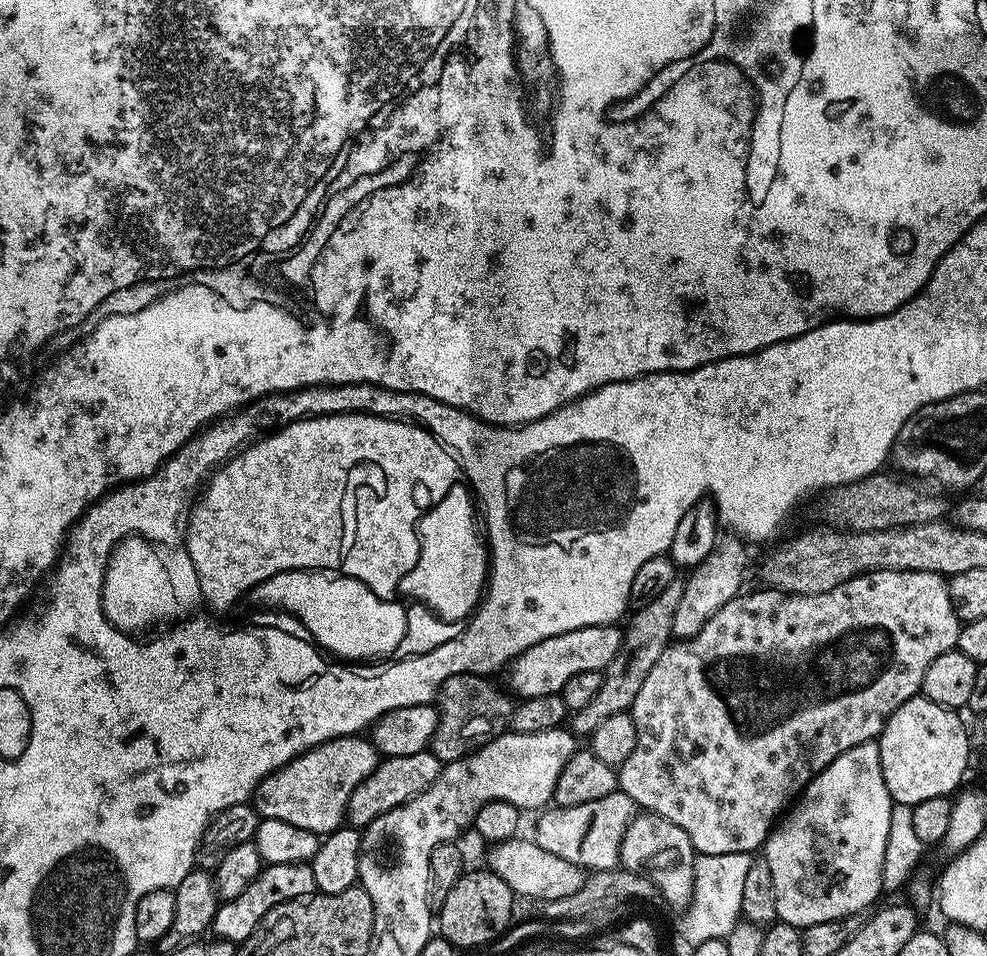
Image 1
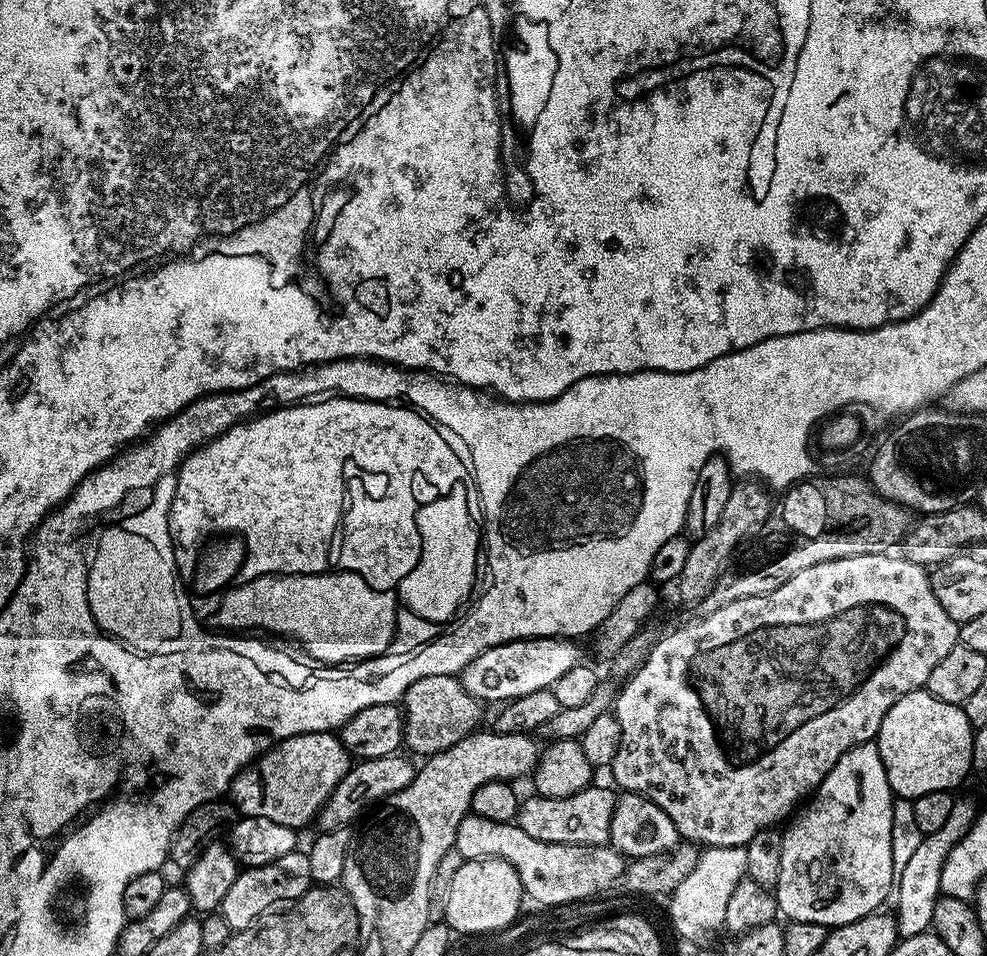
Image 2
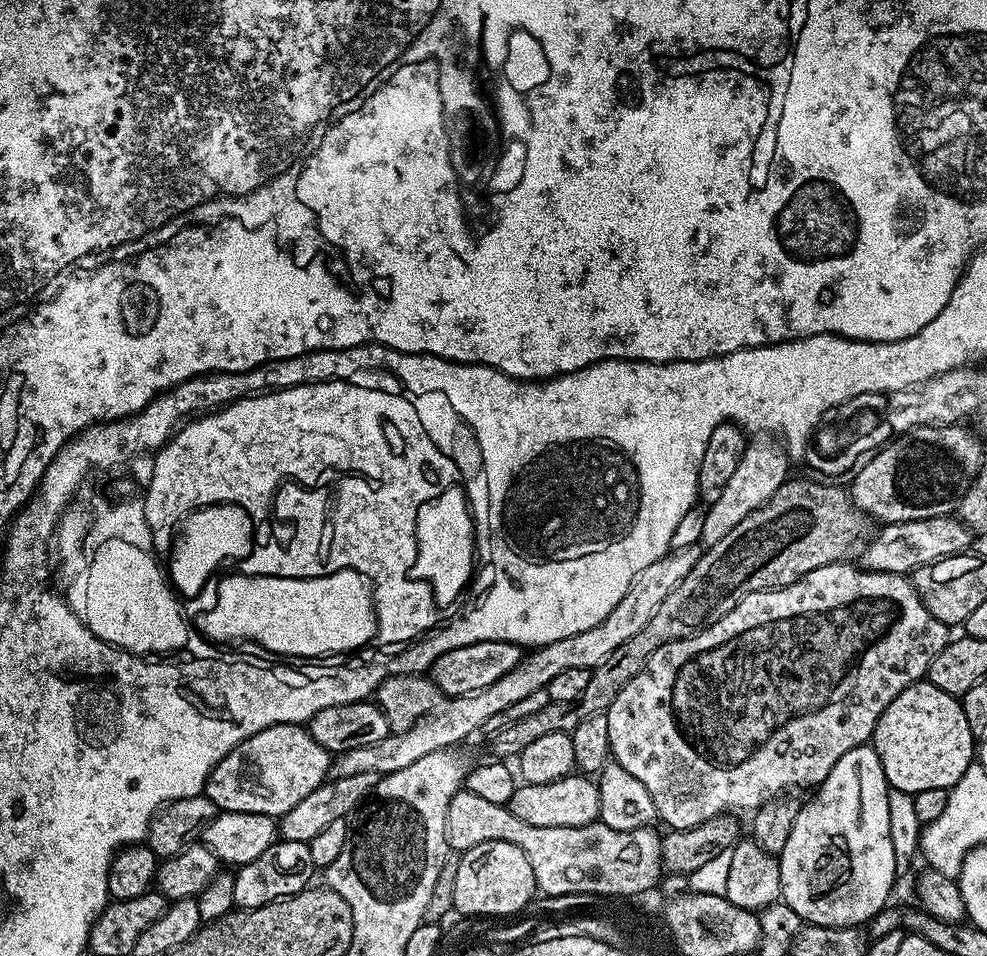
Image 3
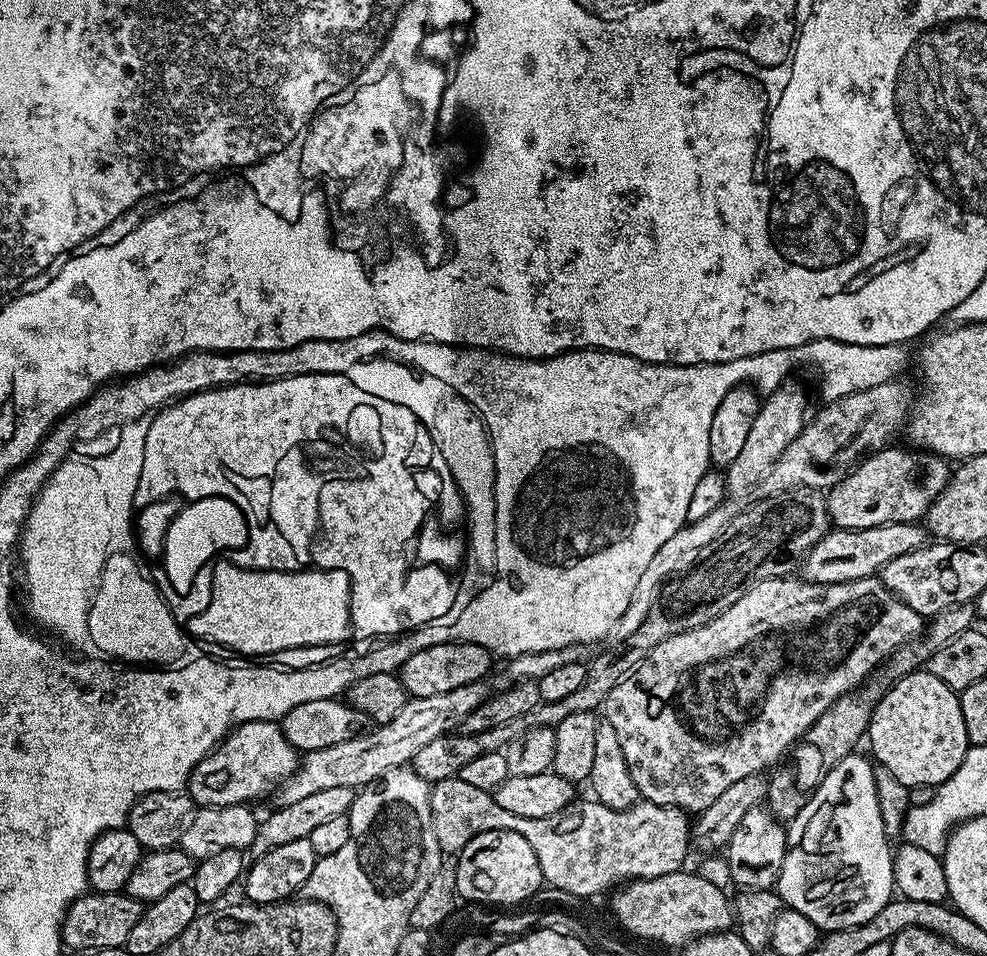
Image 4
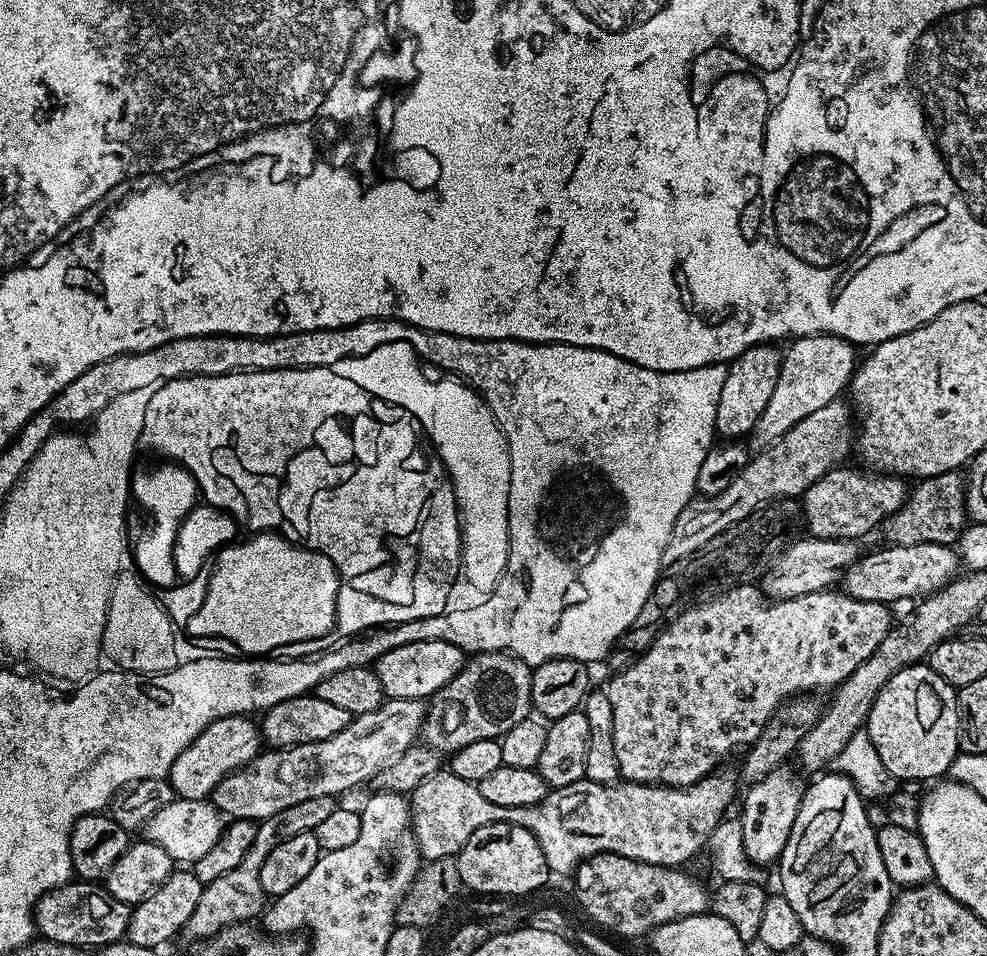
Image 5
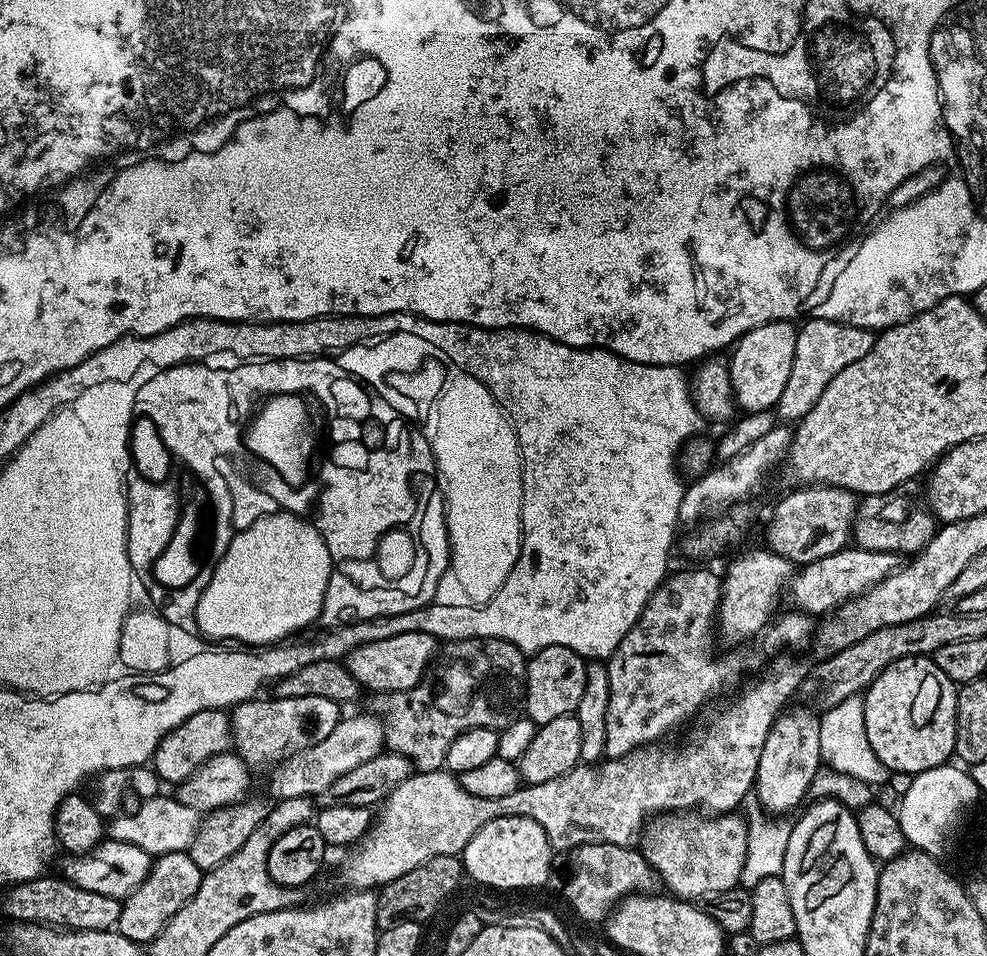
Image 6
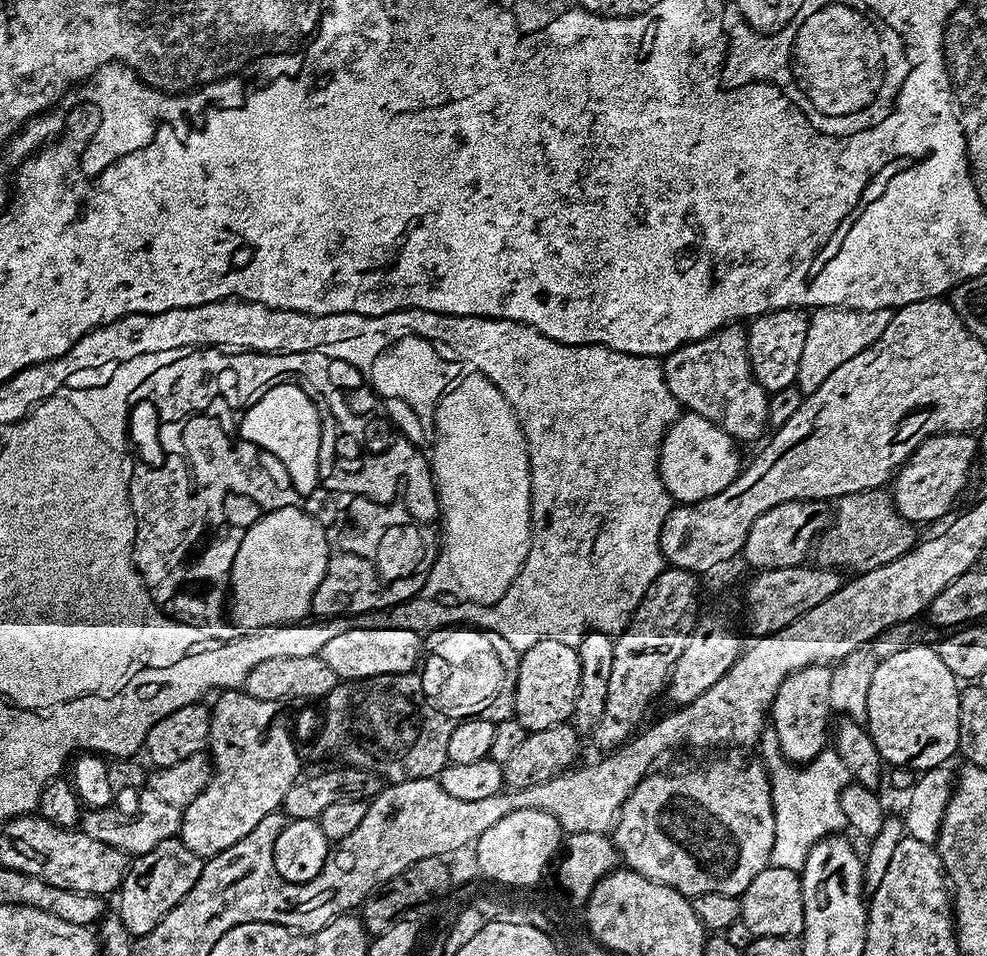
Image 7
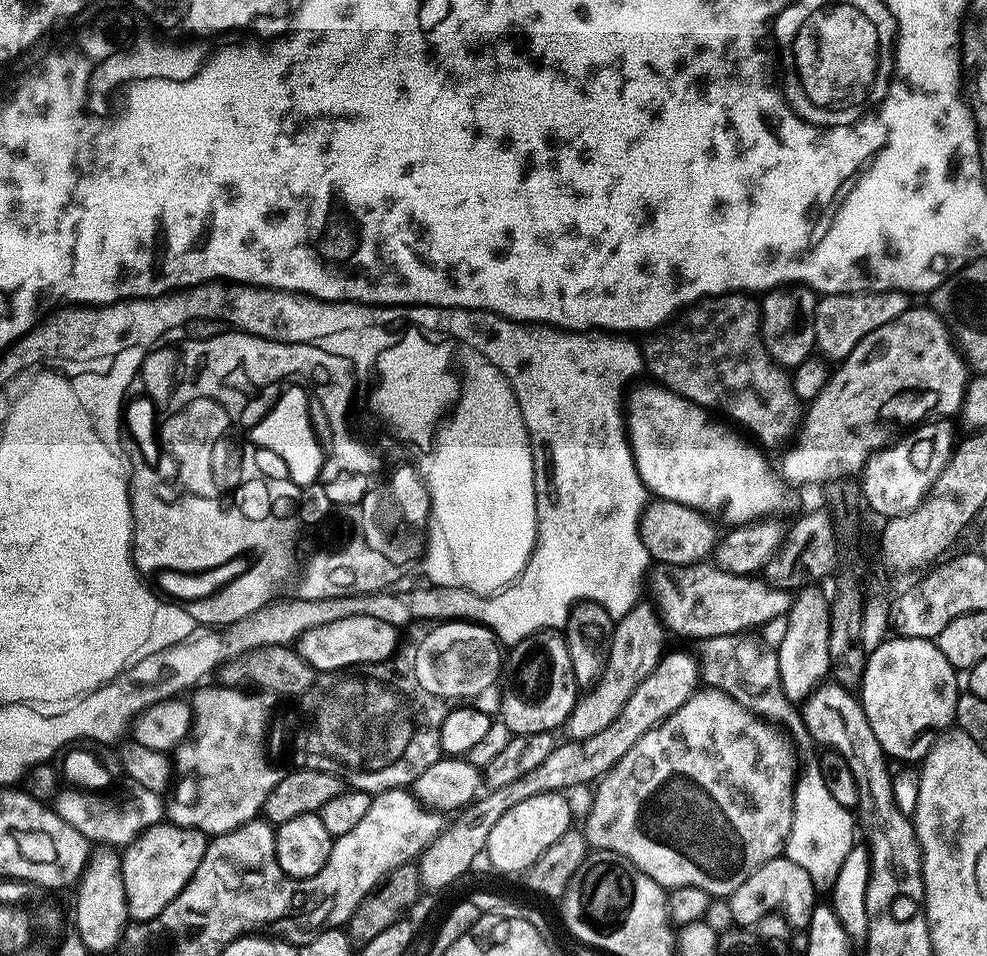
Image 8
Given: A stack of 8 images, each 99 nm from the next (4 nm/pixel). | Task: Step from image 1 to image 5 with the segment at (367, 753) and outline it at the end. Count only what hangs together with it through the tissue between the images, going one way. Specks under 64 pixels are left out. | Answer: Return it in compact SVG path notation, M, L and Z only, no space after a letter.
M251 715L218 718L210 722L202 734L195 736L178 758L174 758L174 766L170 766L166 779L179 799L208 800L222 778L245 768L261 751L262 733L259 723Z

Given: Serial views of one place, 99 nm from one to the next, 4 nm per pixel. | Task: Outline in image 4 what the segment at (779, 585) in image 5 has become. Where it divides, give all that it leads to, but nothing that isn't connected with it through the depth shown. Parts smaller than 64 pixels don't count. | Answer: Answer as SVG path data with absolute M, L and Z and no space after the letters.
M894 522L869 528L836 528L808 551L802 565L802 576L805 581L814 584L837 584L867 576L875 577L886 566L886 562L894 562L894 558L902 558L902 554L910 554L925 547L925 544L925 529L916 522Z

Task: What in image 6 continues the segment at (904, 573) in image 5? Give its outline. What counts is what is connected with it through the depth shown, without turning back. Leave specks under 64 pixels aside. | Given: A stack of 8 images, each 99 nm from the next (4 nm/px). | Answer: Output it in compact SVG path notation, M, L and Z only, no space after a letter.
M855 546L843 548L838 550L838 554L830 554L826 558L818 558L814 562L803 565L793 575L786 589L786 600L792 603L793 609L813 618L823 617L839 609L846 601L878 586L878 582L882 582L890 573L896 571L898 567L896 560L898 556L894 552L874 552Z

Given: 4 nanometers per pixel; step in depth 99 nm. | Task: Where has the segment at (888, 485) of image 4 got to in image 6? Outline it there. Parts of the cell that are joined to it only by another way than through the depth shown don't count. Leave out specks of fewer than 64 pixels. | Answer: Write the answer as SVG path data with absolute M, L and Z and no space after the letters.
M810 484L807 486L793 487L793 492L788 492L780 501L776 504L776 509L772 512L772 517L768 520L768 540L766 540L766 546L771 552L777 552L782 558L786 558L794 566L803 566L814 562L818 558L826 558L830 554L838 554L838 550L849 547L852 540L852 524L856 521L856 510L858 507L857 493L846 490L845 488L835 488L829 484Z

